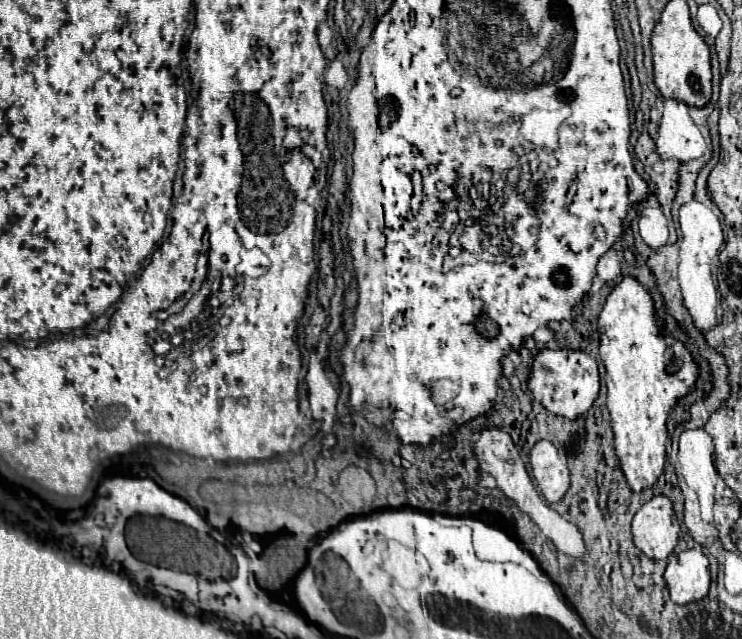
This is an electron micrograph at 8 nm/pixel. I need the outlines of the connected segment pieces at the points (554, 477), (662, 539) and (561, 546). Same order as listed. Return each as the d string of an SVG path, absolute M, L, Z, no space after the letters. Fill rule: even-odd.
M542 440L530 450L532 474L548 504L560 502L570 488L570 472L552 442Z
M658 494L648 500L632 520L634 544L652 560L668 558L678 542L680 524L676 520L672 502Z
M484 430L484 432L478 436L478 440L474 442L474 452L476 452L476 458L478 458L478 462L480 462L480 468L482 468L484 472L488 472L488 474L494 476L494 480L498 482L498 488L500 488L510 500L514 500L514 502L518 504L518 508L520 508L522 512L526 512L526 514L540 526L540 530L544 532L544 536L550 538L550 540L554 542L554 546L556 546L560 552L564 552L564 554L568 554L570 558L576 558L576 560L584 560L584 558L586 558L586 546L584 546L582 532L578 530L576 524L572 524L572 522L568 522L566 518L562 518L558 512L554 512L554 510L538 496L534 484L532 484L532 480L530 480L530 476L528 476L528 472L526 472L526 466L524 466L524 462L520 460L518 450L514 448L514 444L512 444L512 440L510 440L510 436L508 436L506 432L502 432L502 430Z

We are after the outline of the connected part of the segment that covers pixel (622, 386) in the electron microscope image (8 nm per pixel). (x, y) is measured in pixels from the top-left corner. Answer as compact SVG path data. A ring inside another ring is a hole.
M632 276L622 278L606 298L598 316L598 332L600 358L606 366L606 406L612 418L616 454L628 486L640 492L650 488L664 472L666 422L676 402L694 390L700 366L684 342L666 334L662 320L654 312L654 298Z

